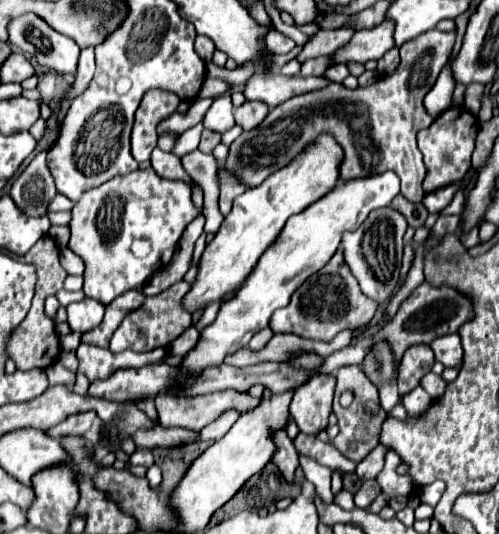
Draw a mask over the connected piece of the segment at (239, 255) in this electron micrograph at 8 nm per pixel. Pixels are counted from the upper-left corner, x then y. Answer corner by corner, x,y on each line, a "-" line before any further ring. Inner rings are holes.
322,134
314,142
314,146
308,146
288,166
274,172
260,186
248,188
244,194
240,194
234,200
232,210
224,218
216,236
206,244
206,250
198,262
196,280
190,286
190,292
182,298
182,306
190,314
194,314
198,310
204,310
210,302
220,304
226,294
234,292
256,266
266,246
270,246
280,234
286,220
292,214
298,214
308,208
312,202
328,194
336,186
340,160
342,148
338,146
338,142
328,134

